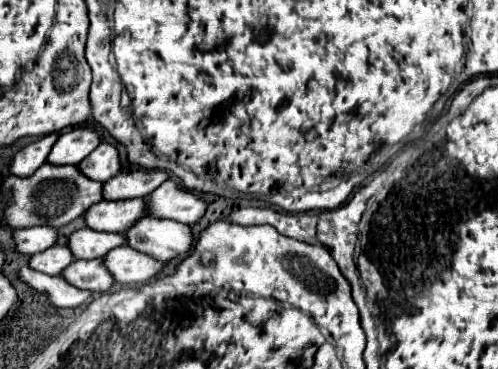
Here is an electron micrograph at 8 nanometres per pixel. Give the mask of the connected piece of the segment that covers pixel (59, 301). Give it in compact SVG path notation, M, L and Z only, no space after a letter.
M22 267L18 271L18 279L24 285L32 287L34 291L44 293L54 307L78 307L92 297L90 291L76 289L76 287L68 285L62 277L50 277L40 271L34 271L30 267Z

